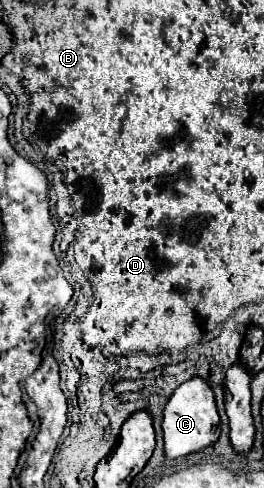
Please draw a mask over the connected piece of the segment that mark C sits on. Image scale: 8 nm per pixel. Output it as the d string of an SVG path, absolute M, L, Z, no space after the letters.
M192 377L188 381L184 381L174 391L174 395L170 397L170 401L166 403L166 409L164 409L162 429L164 429L166 457L170 457L170 459L184 457L184 455L190 455L194 451L200 451L200 449L212 445L220 435L218 421L220 421L220 417L216 411L214 393L212 393L208 381L204 381L202 377Z

